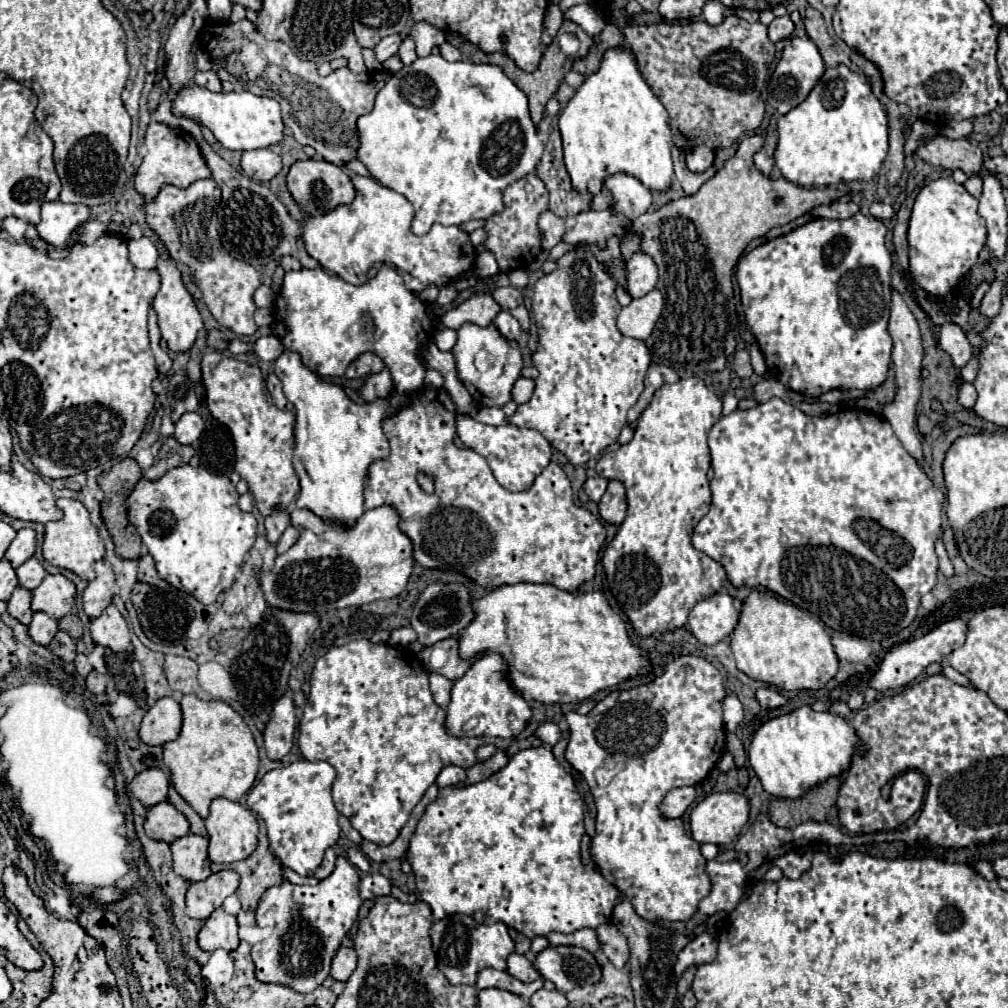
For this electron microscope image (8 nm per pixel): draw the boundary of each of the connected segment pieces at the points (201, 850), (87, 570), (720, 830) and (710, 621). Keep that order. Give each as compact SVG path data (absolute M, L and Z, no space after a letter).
M188 833L176 839L172 845L172 869L176 875L184 877L186 881L204 881L210 875L210 861L208 861L208 839L202 835Z
M56 499L56 507L64 511L64 517L60 521L52 521L44 525L42 555L50 565L68 569L84 581L92 581L92 577L96 577L94 563L104 557L104 545L96 533L96 527L90 521L90 513L80 501L74 499Z
M712 793L690 811L692 837L698 843L726 845L748 823L750 799L740 793Z
M718 591L710 599L698 601L688 615L688 625L694 637L710 647L728 637L736 623L738 611L726 591Z

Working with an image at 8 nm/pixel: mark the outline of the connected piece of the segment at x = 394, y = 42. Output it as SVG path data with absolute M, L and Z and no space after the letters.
M388 35L388 37L384 37L384 39L374 47L376 59L378 59L380 63L384 63L388 57L392 57L394 53L398 53L400 41L402 41L400 35Z

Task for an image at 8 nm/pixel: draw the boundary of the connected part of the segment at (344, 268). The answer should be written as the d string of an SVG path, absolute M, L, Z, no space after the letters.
M355 175L352 183L357 191L350 205L336 207L332 213L320 217L306 217L302 239L306 251L322 269L336 273L352 285L364 285L374 265L392 265L400 271L412 293L420 293L430 285L442 287L454 283L474 269L476 249L470 243L470 233L462 227L444 227L436 223L428 235L418 237L410 231L414 209L404 195L380 185L372 177Z

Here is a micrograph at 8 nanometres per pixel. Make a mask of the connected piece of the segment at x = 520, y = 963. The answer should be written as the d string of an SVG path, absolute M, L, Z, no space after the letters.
M512 953L508 957L508 969L506 969L512 977L524 981L524 983L530 983L530 981L536 981L540 977L540 973L536 971L532 959L528 955L520 955L520 953Z

